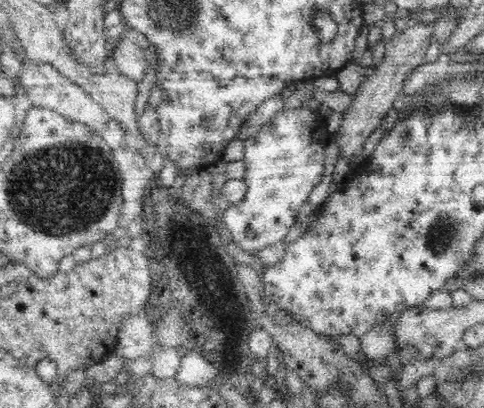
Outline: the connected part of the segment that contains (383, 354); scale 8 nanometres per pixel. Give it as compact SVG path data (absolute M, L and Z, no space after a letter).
M376 324L370 331L362 337L359 351L365 361L372 363L384 363L390 353L398 352L398 346L394 342L394 332L388 324Z

